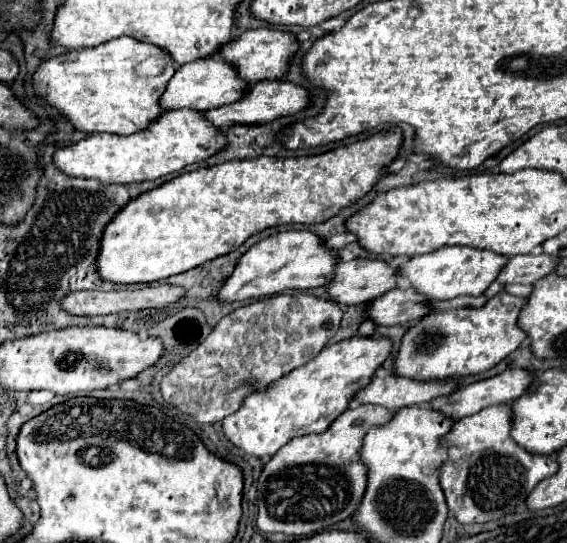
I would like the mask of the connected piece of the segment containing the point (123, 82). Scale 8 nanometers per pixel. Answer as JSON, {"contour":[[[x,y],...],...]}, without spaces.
{"contour":[[[120,36],[92,48],[70,50],[66,54],[40,62],[32,76],[32,86],[42,100],[46,100],[52,108],[56,108],[76,130],[84,134],[96,134],[96,132],[132,134],[146,128],[148,122],[162,112],[162,108],[158,106],[158,98],[160,92],[166,88],[168,80],[172,78],[172,74],[174,66],[170,56],[166,56],[166,52],[154,48],[152,44],[136,42],[130,36]]]}

